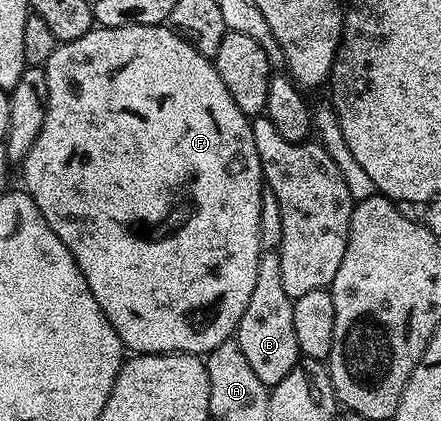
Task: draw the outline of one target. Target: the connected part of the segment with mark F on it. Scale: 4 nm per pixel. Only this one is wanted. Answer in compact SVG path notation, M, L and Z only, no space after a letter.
M164 24L154 26L118 26L117 28L93 27L87 32L83 40L57 43L54 54L50 54L47 64L43 65L46 74L46 86L48 87L48 105L46 106L46 122L42 122L42 130L34 142L34 146L24 155L22 167L24 167L24 184L29 196L34 198L38 210L46 218L50 230L62 238L62 242L70 250L70 254L76 259L78 270L82 270L82 278L90 286L90 294L94 294L94 302L102 306L110 326L118 334L118 338L124 343L125 349L132 354L151 354L153 352L182 352L185 354L207 354L222 346L228 340L233 339L236 327L240 324L242 314L246 314L246 306L250 306L250 298L254 294L254 282L258 278L258 266L260 265L260 198L266 185L260 171L260 159L258 150L254 147L254 134L252 133L252 120L238 110L234 98L230 98L230 90L226 90L222 78L218 78L218 70L215 63L209 57L204 56L190 41L185 40L179 32Z

